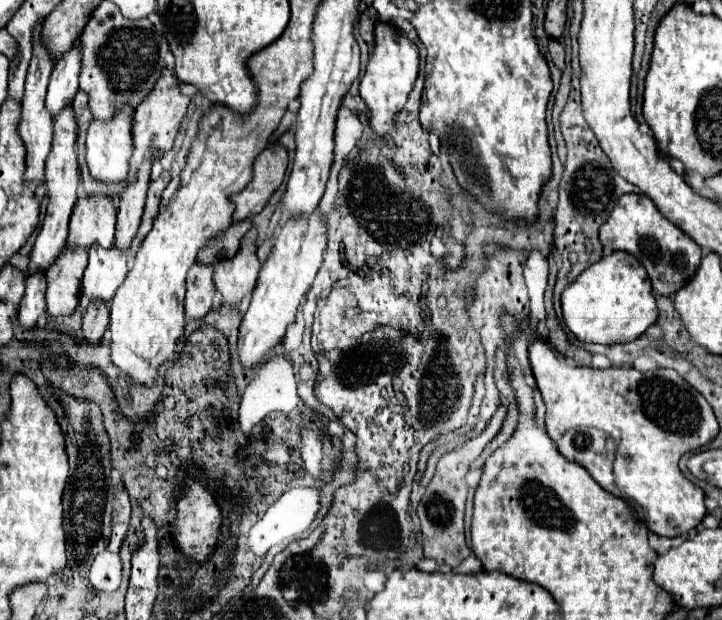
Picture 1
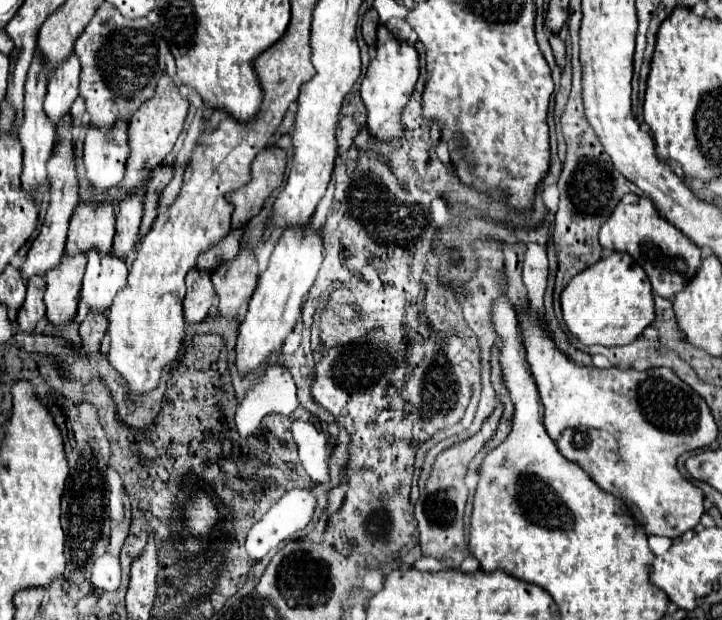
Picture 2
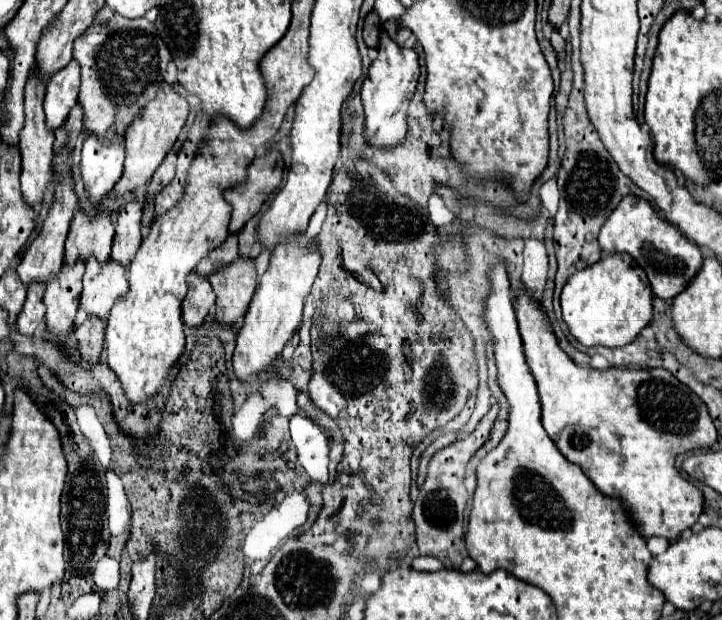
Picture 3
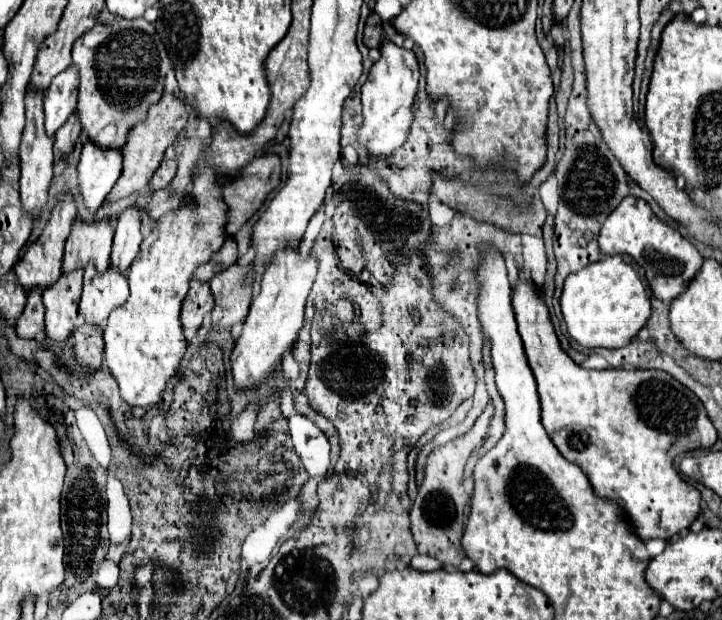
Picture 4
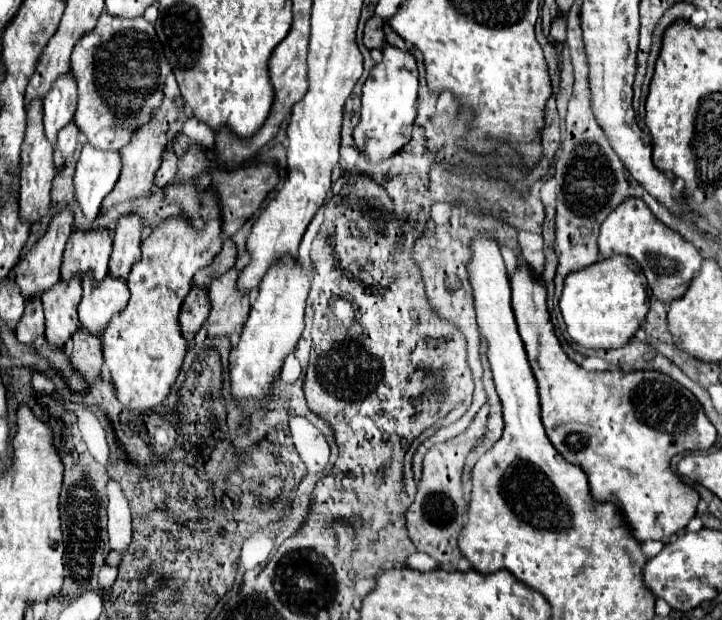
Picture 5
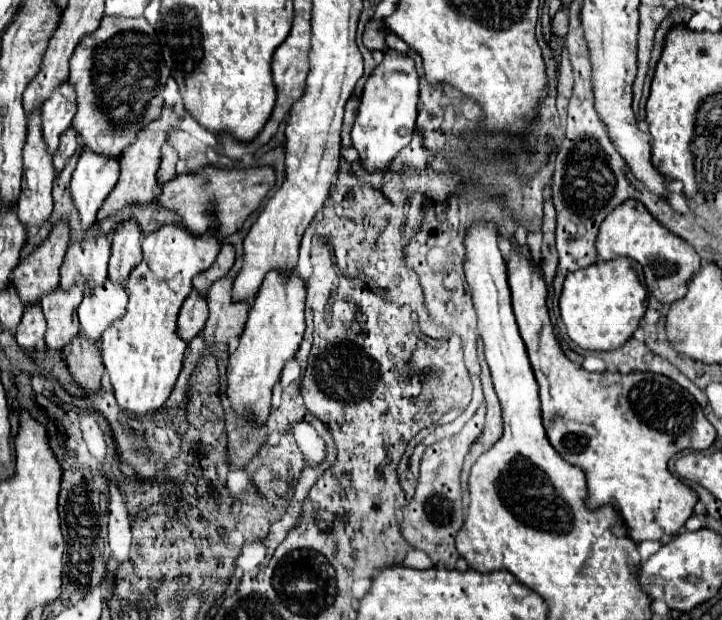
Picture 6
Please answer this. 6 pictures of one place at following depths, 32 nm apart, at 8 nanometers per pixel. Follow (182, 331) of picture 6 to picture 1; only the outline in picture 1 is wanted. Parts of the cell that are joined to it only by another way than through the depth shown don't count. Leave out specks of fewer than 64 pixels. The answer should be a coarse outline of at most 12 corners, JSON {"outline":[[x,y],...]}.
{"outline":[[194,264],[188,270],[188,320],[212,310],[216,288],[212,268]]}

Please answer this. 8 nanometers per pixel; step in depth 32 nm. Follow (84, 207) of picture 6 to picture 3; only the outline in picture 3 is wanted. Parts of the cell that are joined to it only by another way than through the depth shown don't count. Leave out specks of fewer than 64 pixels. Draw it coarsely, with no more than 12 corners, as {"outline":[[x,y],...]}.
{"outline":[[88,136],[80,174],[90,208],[122,176],[124,146]]}

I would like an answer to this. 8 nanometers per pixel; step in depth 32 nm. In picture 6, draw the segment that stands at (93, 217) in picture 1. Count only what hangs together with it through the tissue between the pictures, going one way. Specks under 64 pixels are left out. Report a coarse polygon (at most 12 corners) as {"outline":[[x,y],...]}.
{"outline":[[106,236],[72,240],[60,268],[60,288],[104,284]]}

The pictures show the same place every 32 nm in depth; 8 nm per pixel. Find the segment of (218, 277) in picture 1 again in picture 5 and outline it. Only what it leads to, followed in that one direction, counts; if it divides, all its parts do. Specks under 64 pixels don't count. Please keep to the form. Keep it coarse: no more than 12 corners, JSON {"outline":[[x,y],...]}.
{"outline":[[236,268],[208,288],[208,338],[234,340],[250,300],[236,296]]}

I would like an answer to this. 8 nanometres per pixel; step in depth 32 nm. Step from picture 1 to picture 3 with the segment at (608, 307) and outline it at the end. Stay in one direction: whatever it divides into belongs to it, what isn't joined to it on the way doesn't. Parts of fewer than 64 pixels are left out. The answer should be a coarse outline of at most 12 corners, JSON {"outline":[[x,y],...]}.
{"outline":[[610,254],[564,284],[584,346],[630,344],[652,318],[646,272]]}

